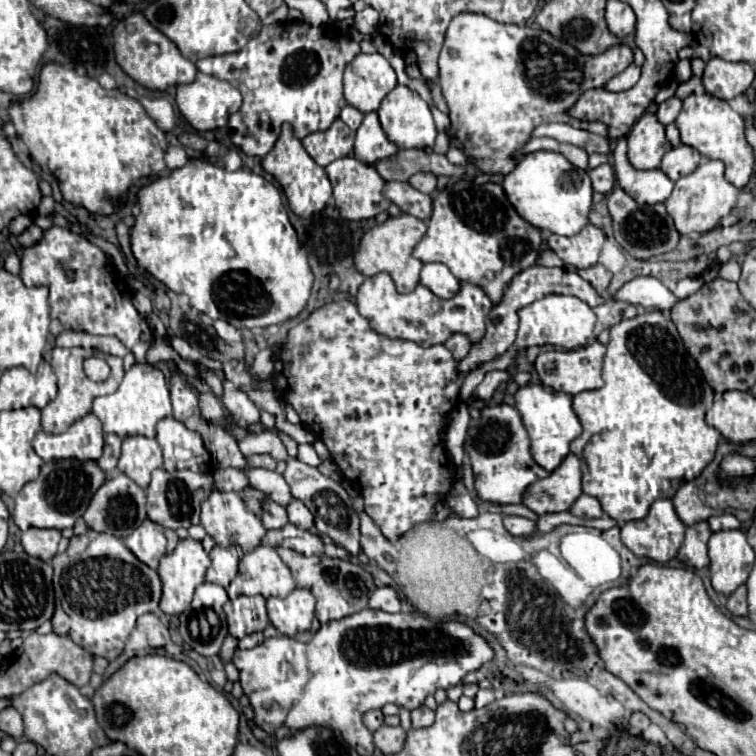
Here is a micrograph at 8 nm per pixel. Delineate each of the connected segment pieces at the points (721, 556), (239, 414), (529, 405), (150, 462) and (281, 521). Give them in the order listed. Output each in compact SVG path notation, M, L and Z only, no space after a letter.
M738 529L714 533L708 541L708 557L712 587L722 595L730 595L738 585L746 583L754 565L754 549Z
M224 381L224 407L226 411L230 413L232 421L240 427L246 427L246 425L252 425L252 423L258 423L260 419L260 411L258 407L248 399L246 393L238 391L234 383L230 381Z
M526 385L516 391L516 409L522 415L524 427L532 441L532 457L546 471L556 469L562 459L570 453L568 445L582 433L580 419L572 407L572 395L548 389L544 385Z
M140 435L124 439L122 457L118 461L118 469L122 473L146 489L152 471L158 467L162 467L162 449L156 439Z
M264 501L262 503L262 523L266 529L280 529L288 523L286 509L274 501Z

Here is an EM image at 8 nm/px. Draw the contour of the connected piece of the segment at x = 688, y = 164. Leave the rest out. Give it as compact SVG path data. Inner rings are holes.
M680 145L680 147L670 149L670 151L664 155L660 169L662 169L672 181L676 181L676 179L680 179L680 177L692 173L692 171L696 169L696 165L700 165L700 161L702 161L702 155L700 155L696 149L692 149L692 147L688 147L688 145Z

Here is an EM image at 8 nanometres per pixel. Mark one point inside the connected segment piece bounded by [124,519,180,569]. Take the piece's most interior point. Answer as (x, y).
(150, 542)

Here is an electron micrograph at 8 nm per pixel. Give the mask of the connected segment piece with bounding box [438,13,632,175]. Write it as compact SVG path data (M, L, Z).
M460 13L452 19L446 41L440 53L440 87L442 95L450 109L450 127L452 133L464 143L466 153L474 157L474 165L484 173L510 173L516 167L516 159L512 157L530 137L532 129L542 123L568 123L576 129L586 129L596 135L606 135L606 125L580 121L568 117L566 111L572 107L580 93L604 87L612 77L622 73L632 63L632 49L628 45L614 45L596 57L584 57L576 53L572 45L556 41L550 33L542 29L532 29L526 25L504 25L486 15L478 13Z

